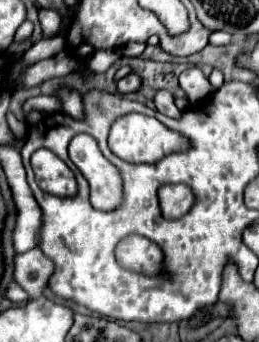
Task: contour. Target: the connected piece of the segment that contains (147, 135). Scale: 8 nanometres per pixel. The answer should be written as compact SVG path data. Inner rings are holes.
M127 114L123 118L119 118L109 134L109 148L113 150L113 154L117 154L119 158L127 160L127 162L157 162L161 160L165 154L177 152L177 150L187 150L189 141L183 138L181 134L165 128L159 120L151 118L151 116L143 116L143 114Z

